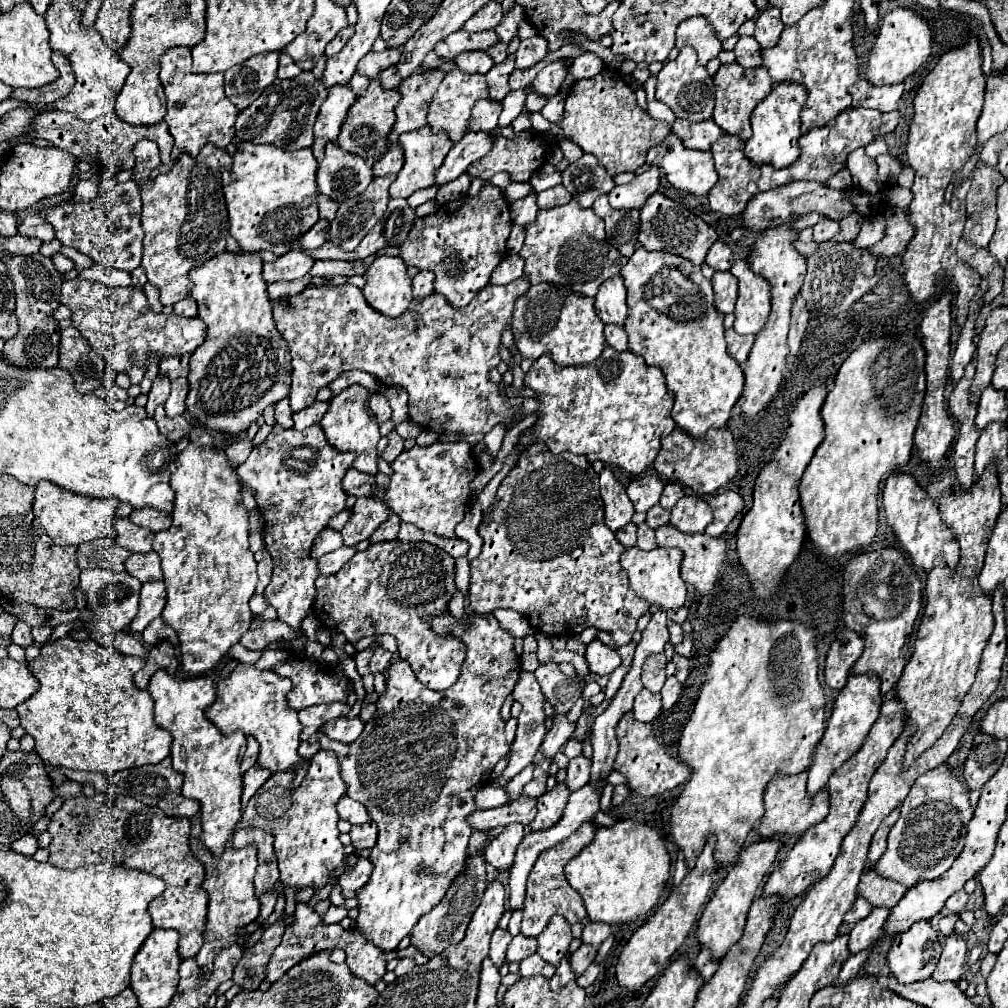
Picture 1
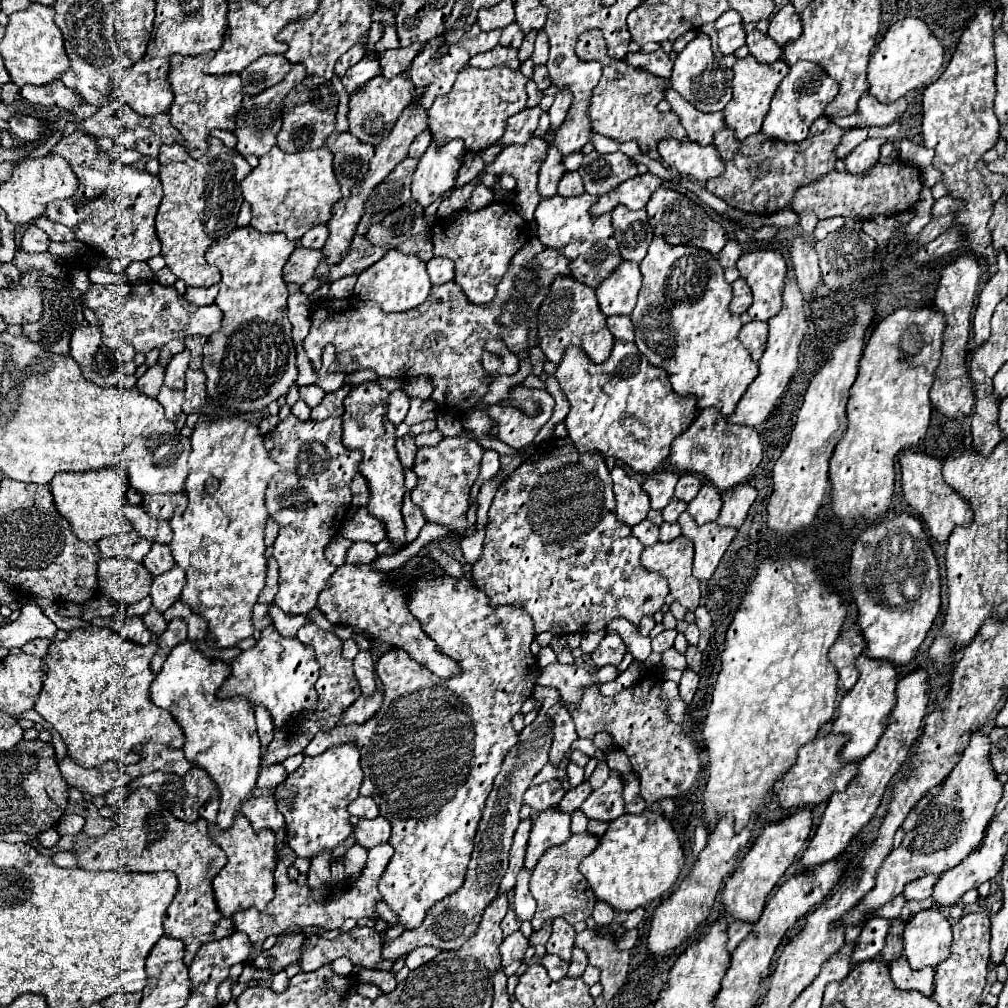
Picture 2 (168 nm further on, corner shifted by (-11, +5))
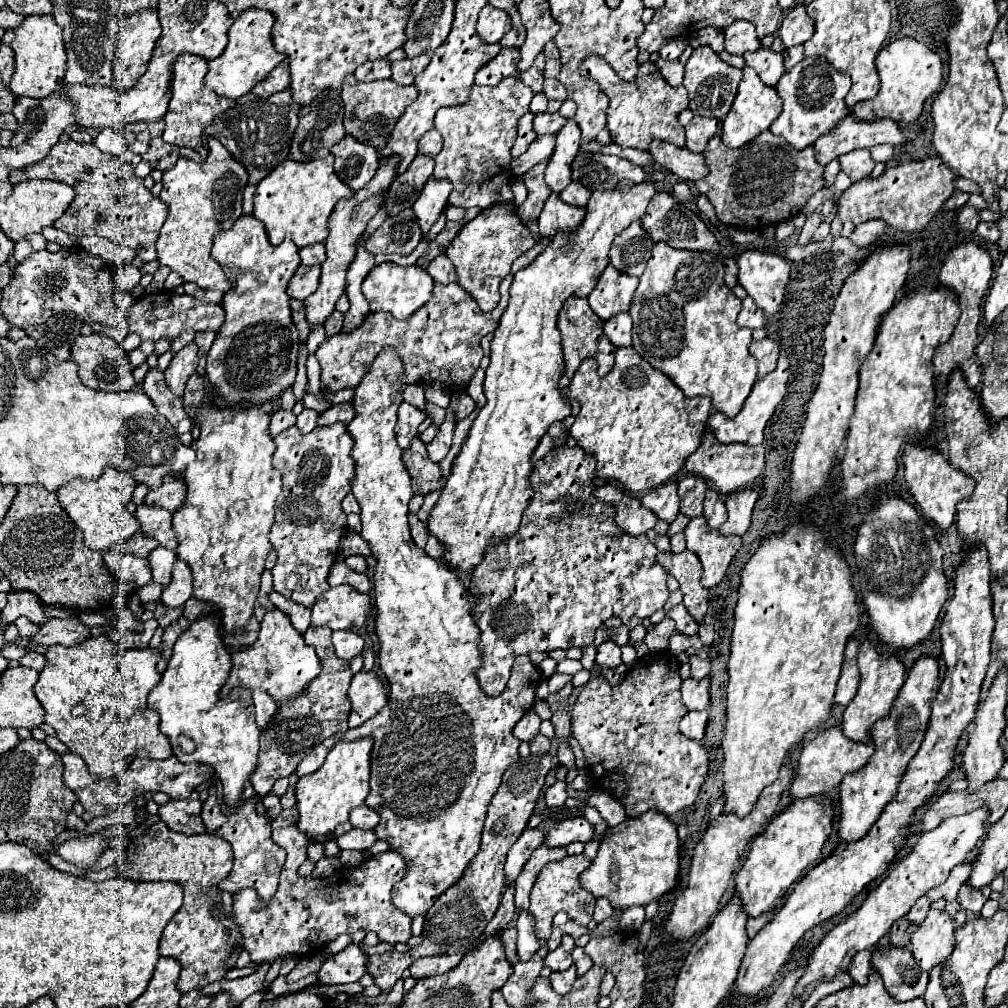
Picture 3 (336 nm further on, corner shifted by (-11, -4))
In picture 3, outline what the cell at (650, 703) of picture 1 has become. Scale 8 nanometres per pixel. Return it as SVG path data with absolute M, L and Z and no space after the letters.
M688 712L680 720L680 732L684 736L688 736L690 740L700 740L704 736L708 716L710 716L710 712Z

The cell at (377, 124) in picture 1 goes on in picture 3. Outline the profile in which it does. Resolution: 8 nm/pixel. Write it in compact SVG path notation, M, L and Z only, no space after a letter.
M376 80L376 82L358 82L360 90L356 90L348 102L344 102L344 128L350 136L354 136L362 144L372 144L376 150L386 146L386 138L394 130L394 124L416 98L418 92L414 86L398 86L392 80Z

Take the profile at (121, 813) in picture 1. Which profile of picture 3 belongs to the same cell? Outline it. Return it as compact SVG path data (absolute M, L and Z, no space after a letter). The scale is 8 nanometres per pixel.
M154 822L144 836L130 842L122 860L116 864L116 870L130 880L174 880L184 888L184 904L168 922L160 938L160 954L172 956L182 964L178 980L180 992L206 986L206 976L214 970L234 968L236 958L242 952L242 936L230 918L232 896L228 894L228 898L224 898L218 890L218 882L232 870L232 848L226 840L212 836L210 832L194 836L178 834L164 822Z

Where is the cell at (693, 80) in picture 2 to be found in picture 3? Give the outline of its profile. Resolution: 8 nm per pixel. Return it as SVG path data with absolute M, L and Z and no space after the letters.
M710 46L694 48L686 62L686 72L684 72L684 82L682 82L682 86L688 90L690 110L698 116L724 120L736 98L736 88L738 88L740 78L742 78L742 70L732 68L726 62L722 62L720 56L710 50Z

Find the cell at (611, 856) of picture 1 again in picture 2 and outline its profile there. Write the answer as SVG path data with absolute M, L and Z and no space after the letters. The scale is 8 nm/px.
M644 811L640 815L624 813L614 819L596 851L580 863L580 873L586 877L600 901L610 903L620 911L634 911L668 891L676 883L682 865L684 853L672 825L664 819L664 815Z

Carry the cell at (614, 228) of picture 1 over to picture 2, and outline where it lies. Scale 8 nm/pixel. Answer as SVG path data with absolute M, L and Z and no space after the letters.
M618 205L612 211L612 227L614 227L614 237L618 241L620 257L626 261L640 263L654 237L652 227L648 223L646 209L630 211Z

